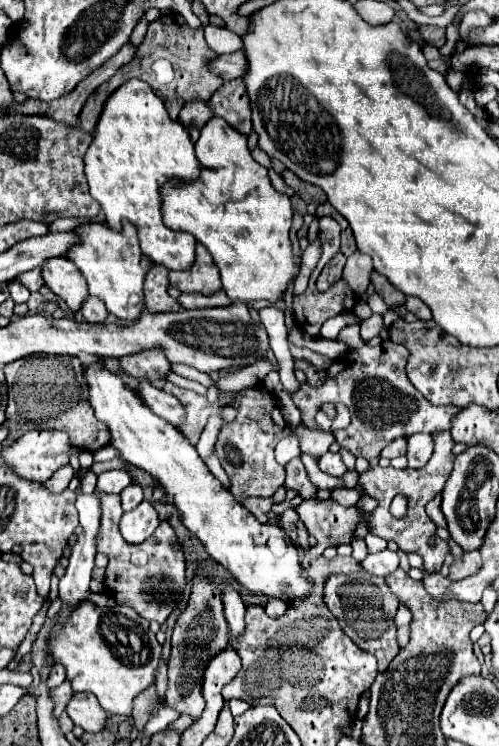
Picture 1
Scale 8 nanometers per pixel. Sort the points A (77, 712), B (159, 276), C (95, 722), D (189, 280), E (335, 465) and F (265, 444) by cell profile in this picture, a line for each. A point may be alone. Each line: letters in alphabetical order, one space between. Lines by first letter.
A C
B
D
E
F

